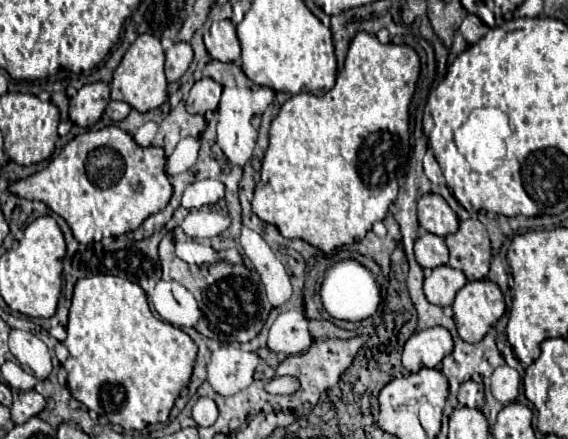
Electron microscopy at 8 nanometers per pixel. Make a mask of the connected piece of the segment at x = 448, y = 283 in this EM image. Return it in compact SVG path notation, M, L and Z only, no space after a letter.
M438 266L428 272L424 278L424 294L428 302L436 306L452 306L456 292L466 284L466 276L462 270L454 270L450 266Z

